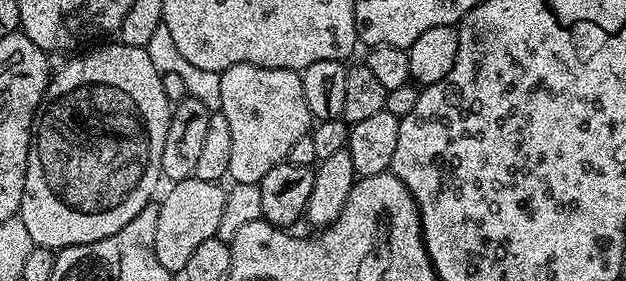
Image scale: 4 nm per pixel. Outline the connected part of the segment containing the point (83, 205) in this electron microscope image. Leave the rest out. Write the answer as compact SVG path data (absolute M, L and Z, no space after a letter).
M113 42L102 43L97 46L102 48L94 47L77 54L82 56L66 59L65 65L52 73L45 89L45 98L35 121L33 142L29 146L19 213L23 226L27 226L27 234L31 234L38 248L60 250L90 244L115 234L115 230L123 230L143 206L151 203L157 183L162 183L163 142L167 142L171 111L171 101L163 94L163 73L155 70L144 48L109 43Z

